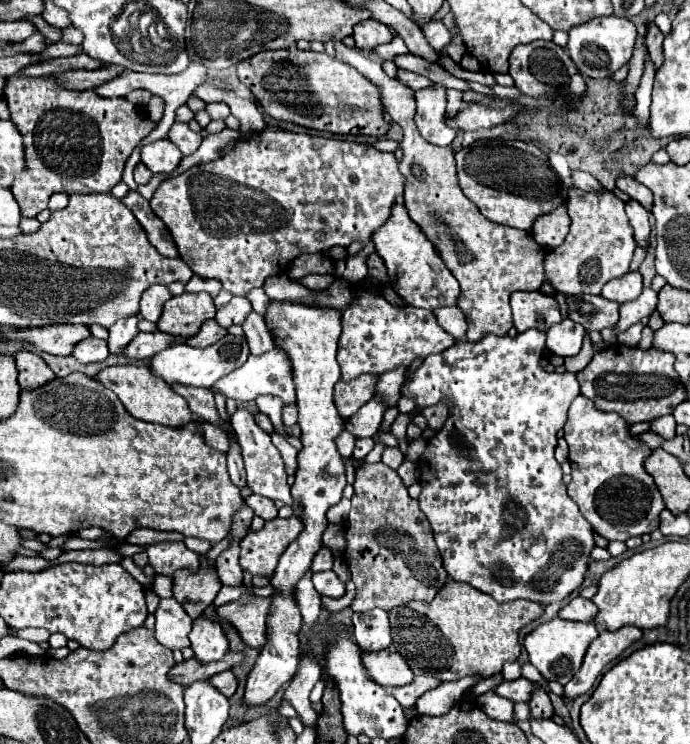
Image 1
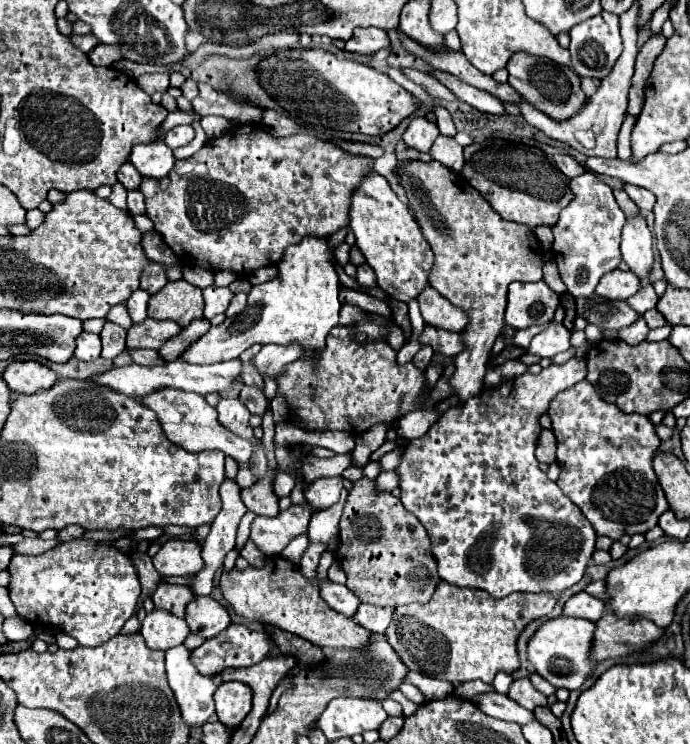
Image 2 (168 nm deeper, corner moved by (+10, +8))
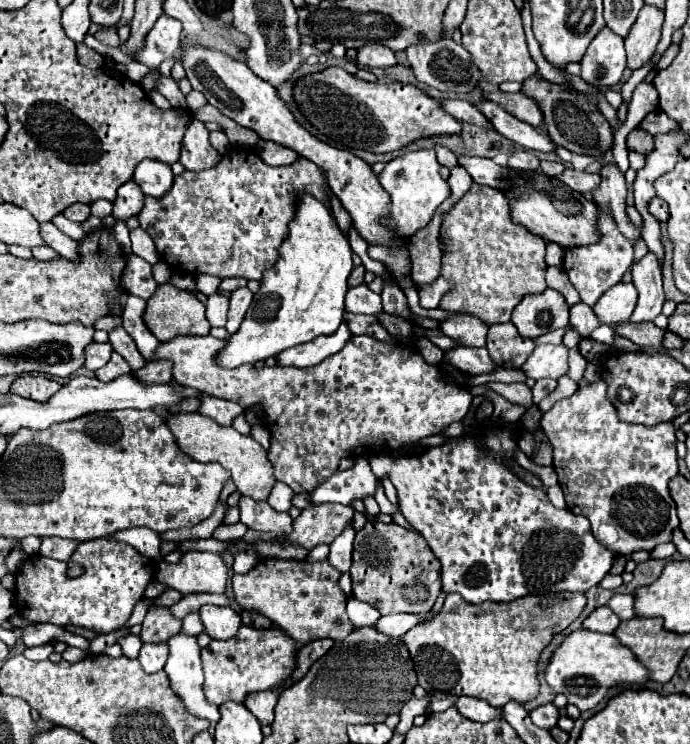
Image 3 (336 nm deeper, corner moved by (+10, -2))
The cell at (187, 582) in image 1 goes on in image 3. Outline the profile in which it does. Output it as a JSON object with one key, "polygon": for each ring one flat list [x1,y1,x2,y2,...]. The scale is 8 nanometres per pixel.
{"polygon":[[152,606,142,622,142,642,164,642,182,630,182,620,176,620,166,606]]}

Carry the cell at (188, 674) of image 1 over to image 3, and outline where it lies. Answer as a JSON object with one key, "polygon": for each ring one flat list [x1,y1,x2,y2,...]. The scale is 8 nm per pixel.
{"polygon":[[242,626,238,634,230,640,212,640,202,648,202,666,204,666,204,696,220,706,222,702,234,700,244,702,244,696,250,692,260,692,268,688,280,688,280,684,290,676,294,668,296,642,284,634,280,628,272,630,254,630]]}

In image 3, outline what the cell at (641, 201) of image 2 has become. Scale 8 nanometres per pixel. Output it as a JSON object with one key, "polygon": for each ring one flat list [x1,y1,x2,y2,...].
{"polygon":[[654,198,648,202,648,212,652,212,652,216,656,216,656,220,660,222,668,220,668,204,660,198]]}

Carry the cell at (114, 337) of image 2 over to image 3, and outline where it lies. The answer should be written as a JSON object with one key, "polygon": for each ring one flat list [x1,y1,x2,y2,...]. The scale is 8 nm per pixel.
{"polygon":[[112,352,112,358,108,360,108,364,104,364,104,368,96,370,96,378,104,380,104,382,110,382,110,380,114,380,122,374,128,374,128,372,130,372,128,362,118,352]]}

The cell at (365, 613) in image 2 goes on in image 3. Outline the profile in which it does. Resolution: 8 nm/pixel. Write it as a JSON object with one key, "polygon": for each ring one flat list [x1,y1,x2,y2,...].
{"polygon":[[390,614,390,616,382,616,374,626,378,632,384,632,386,636,398,638,406,634,410,628,414,628,418,622,420,622,420,616,416,614]]}

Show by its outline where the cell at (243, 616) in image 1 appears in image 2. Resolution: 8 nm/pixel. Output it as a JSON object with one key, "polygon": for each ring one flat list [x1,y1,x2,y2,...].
{"polygon":[[324,552,320,558,320,564,316,568,316,580,308,580,300,566,288,562,286,558,280,558,280,554,266,556,266,564,262,568,248,566,246,570,232,568,230,572,222,574,220,588,224,598,234,606,234,610,256,622,278,626,286,632,292,632,320,648,354,648,360,650,364,642,368,642,368,630,362,626,356,626,356,622,336,610,332,610,320,596,320,582,326,582,328,568,334,562,334,556,330,552]]}

